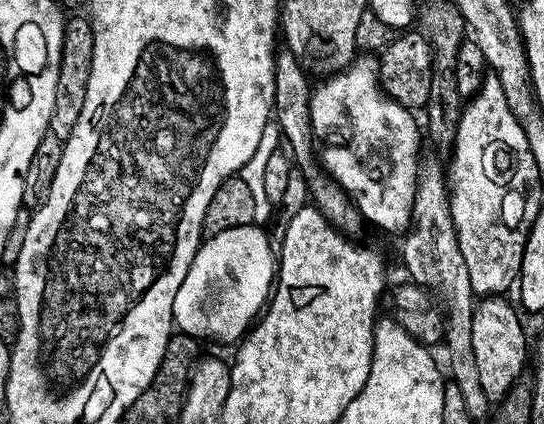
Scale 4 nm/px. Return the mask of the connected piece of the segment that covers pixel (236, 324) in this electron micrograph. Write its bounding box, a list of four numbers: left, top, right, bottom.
[172,223,277,343]

